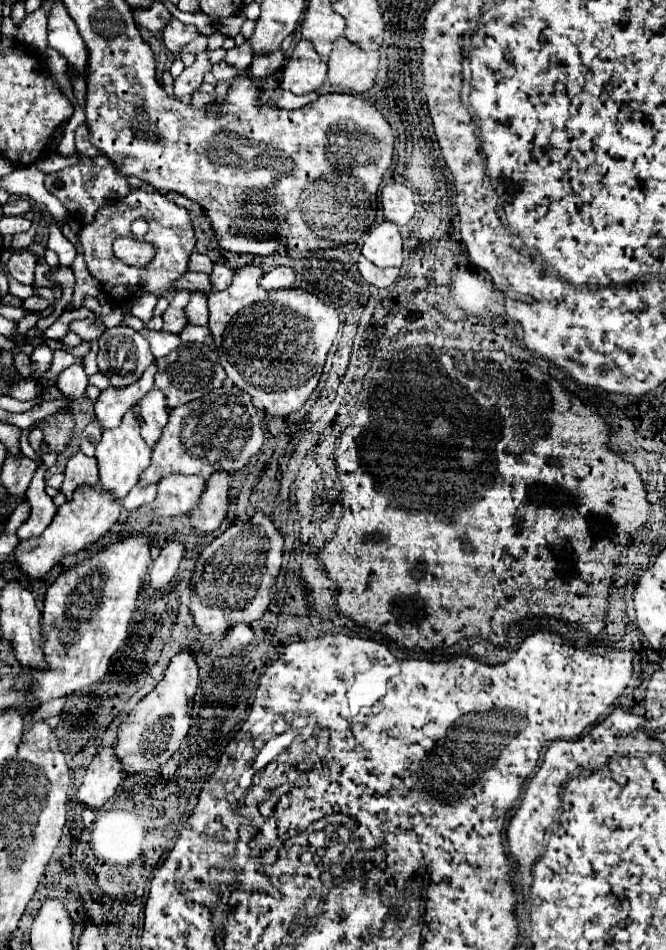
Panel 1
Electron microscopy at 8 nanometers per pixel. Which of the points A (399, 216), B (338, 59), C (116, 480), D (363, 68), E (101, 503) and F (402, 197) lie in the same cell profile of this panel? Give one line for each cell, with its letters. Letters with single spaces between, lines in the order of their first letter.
A F
B D
C
E

